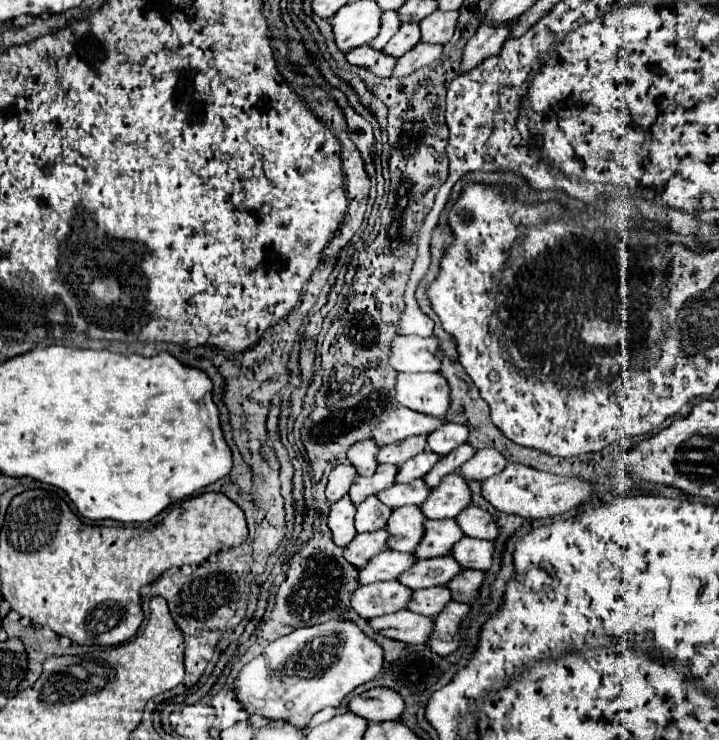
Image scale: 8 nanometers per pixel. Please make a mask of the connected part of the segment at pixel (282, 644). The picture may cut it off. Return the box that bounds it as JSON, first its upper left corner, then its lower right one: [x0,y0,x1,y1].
[234,620,382,722]

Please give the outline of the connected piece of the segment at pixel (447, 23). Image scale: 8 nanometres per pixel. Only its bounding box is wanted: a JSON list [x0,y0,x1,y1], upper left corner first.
[420,10,458,44]

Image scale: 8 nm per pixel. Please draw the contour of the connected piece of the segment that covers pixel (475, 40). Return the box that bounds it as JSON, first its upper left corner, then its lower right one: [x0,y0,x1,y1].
[460,26,510,72]

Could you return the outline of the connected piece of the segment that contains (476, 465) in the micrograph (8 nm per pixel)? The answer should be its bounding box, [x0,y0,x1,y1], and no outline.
[456,448,508,480]

